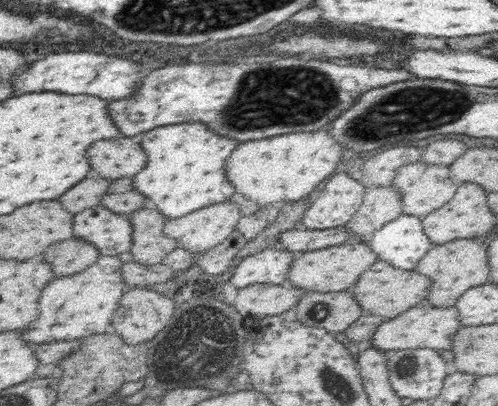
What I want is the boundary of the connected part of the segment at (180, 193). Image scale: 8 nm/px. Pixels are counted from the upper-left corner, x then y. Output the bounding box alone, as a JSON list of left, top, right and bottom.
[135,123,239,219]

